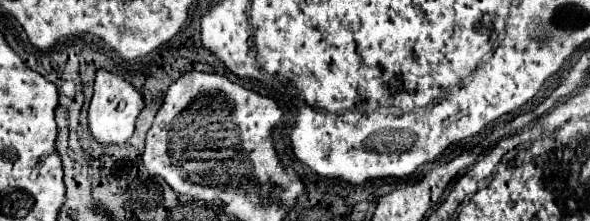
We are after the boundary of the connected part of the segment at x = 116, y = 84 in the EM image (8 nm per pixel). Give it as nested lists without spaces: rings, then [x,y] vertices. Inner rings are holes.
[[[105,69],[97,71],[95,85],[93,85],[93,99],[91,99],[91,105],[87,111],[89,133],[95,137],[97,143],[101,143],[101,145],[125,143],[133,135],[135,119],[141,109],[143,109],[143,97],[131,83],[127,83],[123,77],[113,75]]]

